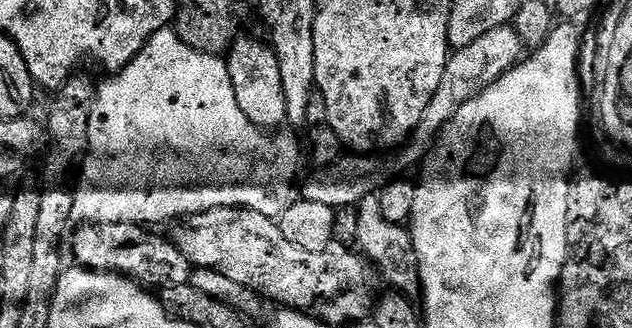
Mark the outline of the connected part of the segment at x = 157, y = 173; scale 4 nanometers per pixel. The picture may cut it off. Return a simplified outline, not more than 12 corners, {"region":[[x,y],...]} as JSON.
{"region":[[155,32],[97,88],[73,222],[277,220],[301,150]]}

